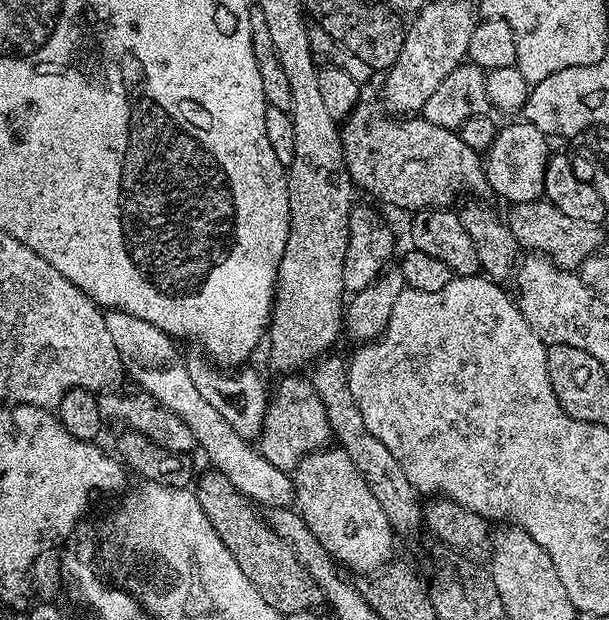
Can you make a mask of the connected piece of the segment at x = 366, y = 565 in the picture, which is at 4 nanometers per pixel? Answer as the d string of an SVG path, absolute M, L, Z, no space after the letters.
M328 450L312 451L296 467L295 510L334 560L356 571L379 572L393 558L394 532L390 521L354 461L350 461L345 451Z

